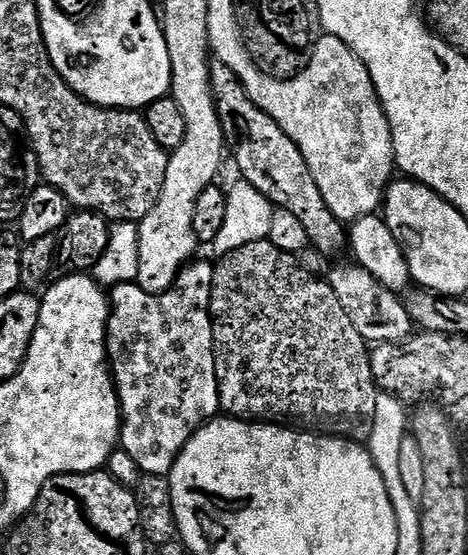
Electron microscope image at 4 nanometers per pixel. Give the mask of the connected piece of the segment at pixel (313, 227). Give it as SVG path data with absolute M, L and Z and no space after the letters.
M214 61L209 67L209 83L213 89L213 103L217 106L217 115L221 121L221 131L225 133L228 149L233 149L233 158L237 161L237 170L244 181L250 182L268 202L279 210L291 212L291 216L299 219L309 237L312 249L322 256L346 253L347 226L327 208L327 200L323 200L323 192L319 192L319 184L315 184L315 176L311 176L311 168L307 168L307 160L303 160L303 152L290 138L283 128L271 116L267 116L249 98L243 88L239 76L227 68L227 64Z

